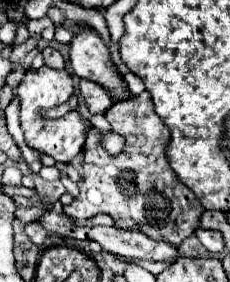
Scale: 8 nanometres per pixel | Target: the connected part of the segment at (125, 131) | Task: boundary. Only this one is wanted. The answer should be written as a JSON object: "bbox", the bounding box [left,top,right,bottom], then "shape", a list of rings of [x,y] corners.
{"bbox":[63,90,203,247],"shape":[[[144,90],[140,96],[115,103],[107,111],[107,121],[111,123],[111,131],[127,139],[125,151],[119,157],[111,157],[99,147],[97,129],[87,135],[83,147],[83,177],[79,181],[81,193],[77,201],[63,207],[65,213],[75,221],[85,221],[93,215],[107,213],[121,229],[137,229],[155,241],[159,239],[179,247],[179,243],[193,235],[199,227],[203,207],[189,187],[179,181],[163,157],[163,147],[169,141],[169,129],[153,111],[151,95]]]}

